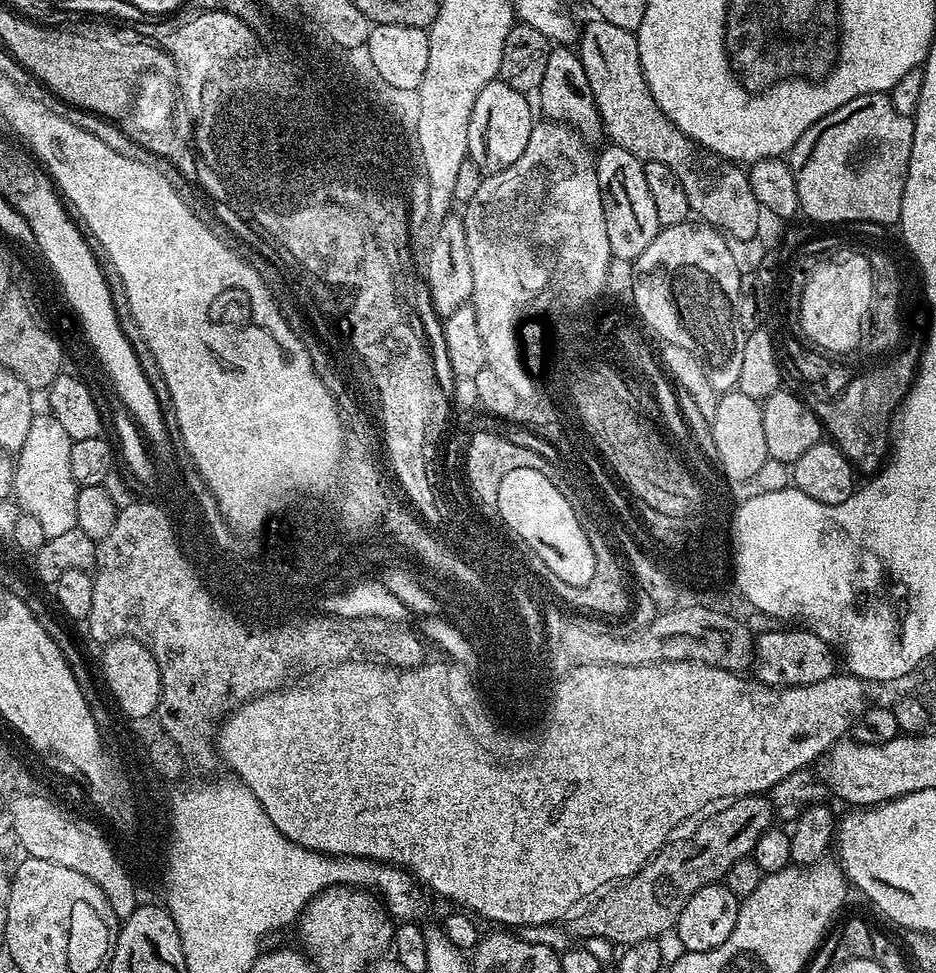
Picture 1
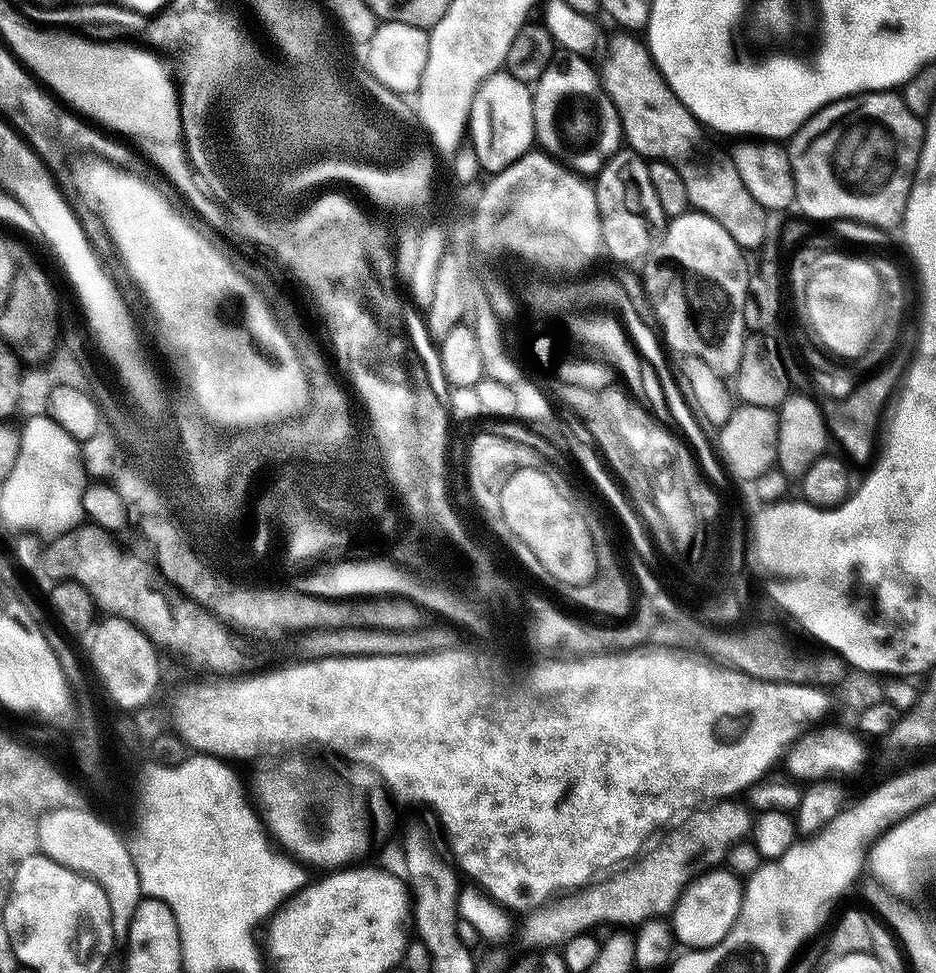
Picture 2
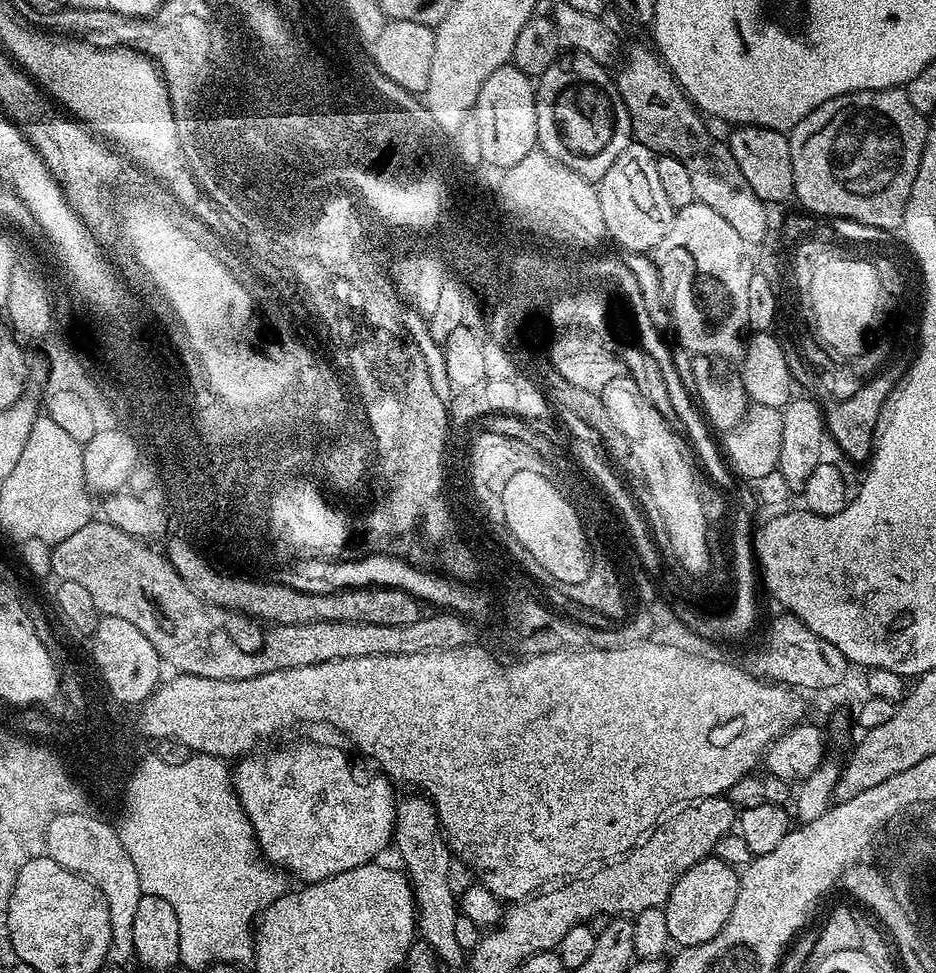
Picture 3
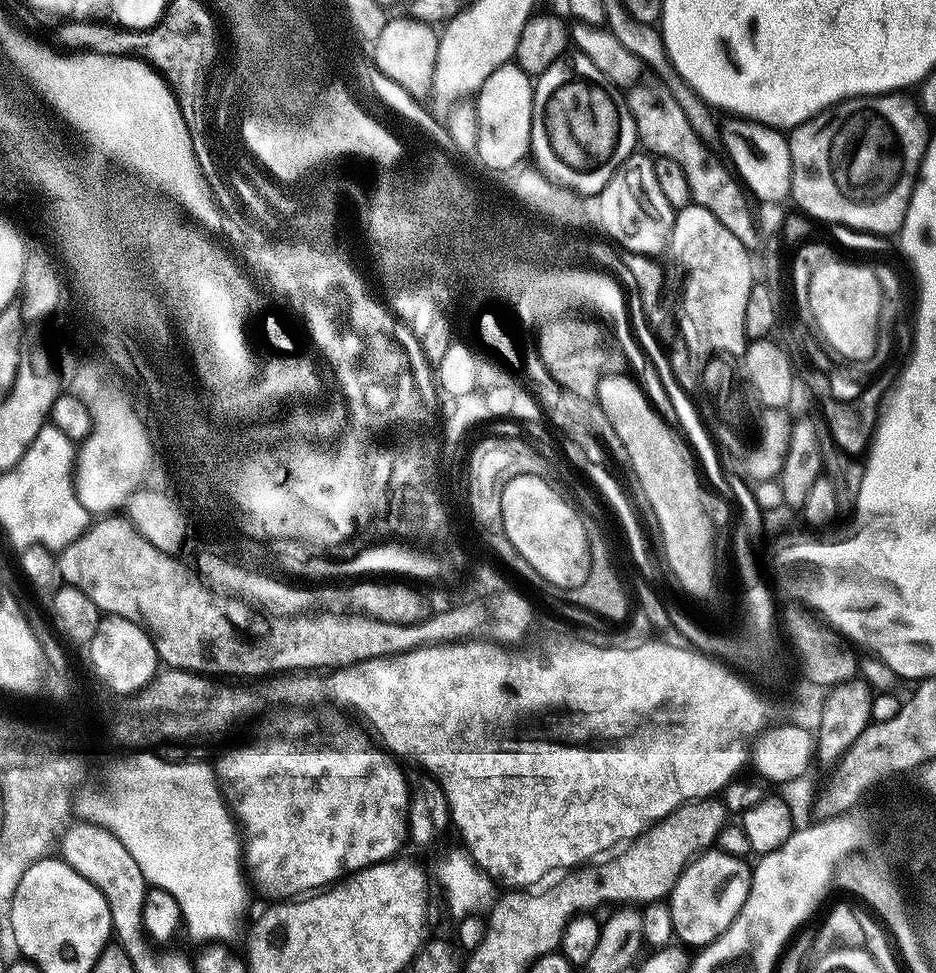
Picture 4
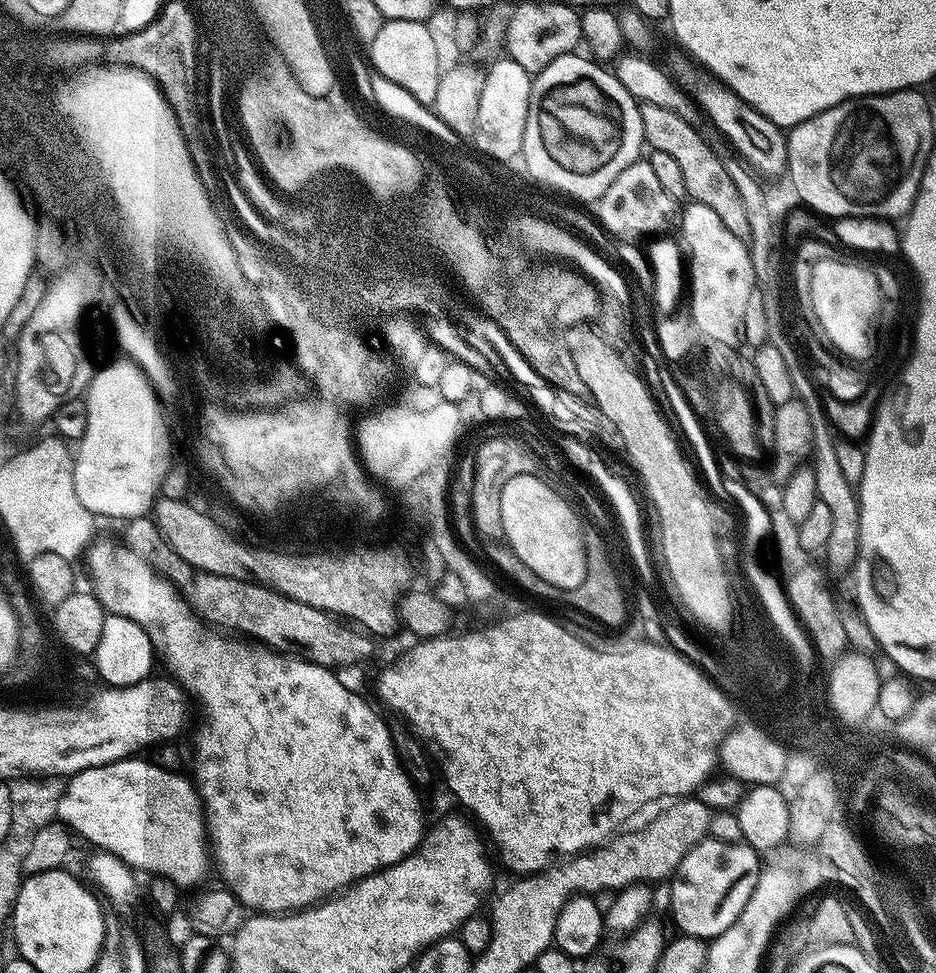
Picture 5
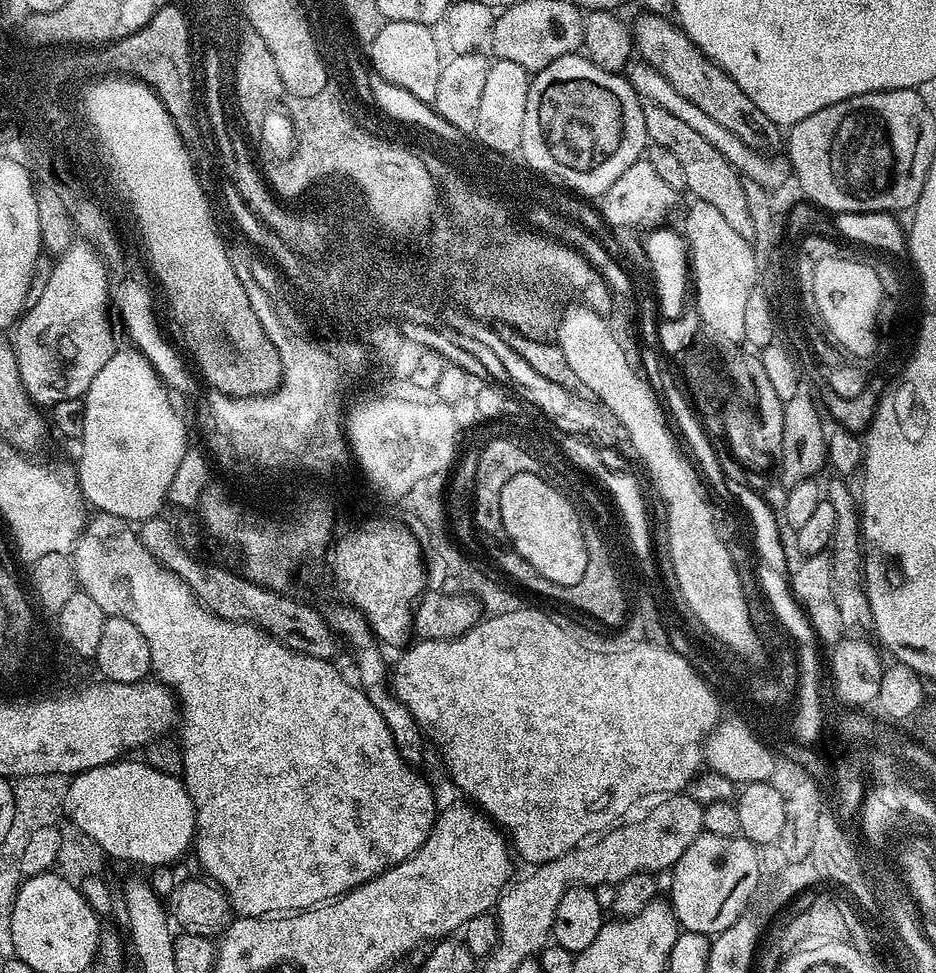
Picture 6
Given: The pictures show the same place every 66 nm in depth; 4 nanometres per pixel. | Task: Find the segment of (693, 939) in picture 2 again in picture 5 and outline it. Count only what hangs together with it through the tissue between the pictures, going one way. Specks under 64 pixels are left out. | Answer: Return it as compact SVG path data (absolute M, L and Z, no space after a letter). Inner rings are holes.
M711 838L698 841L686 854L686 858L682 858L670 880L672 886L670 917L672 916L673 922L680 927L679 931L686 936L697 936L705 942L720 937L736 921L738 914L742 914L760 876L762 861L759 859L761 860L761 857L756 849L743 842L730 844Z

